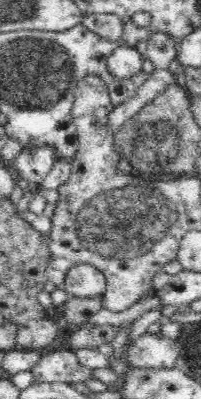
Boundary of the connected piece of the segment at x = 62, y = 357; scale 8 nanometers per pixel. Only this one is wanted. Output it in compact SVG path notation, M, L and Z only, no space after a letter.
M63 344L43 356L31 370L37 383L82 383L93 379L92 369L81 365L74 351Z

